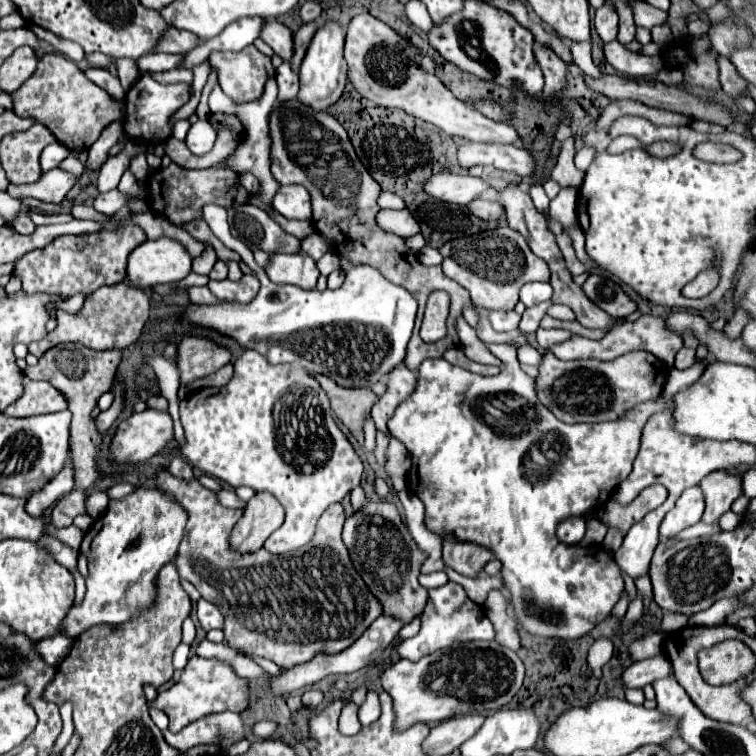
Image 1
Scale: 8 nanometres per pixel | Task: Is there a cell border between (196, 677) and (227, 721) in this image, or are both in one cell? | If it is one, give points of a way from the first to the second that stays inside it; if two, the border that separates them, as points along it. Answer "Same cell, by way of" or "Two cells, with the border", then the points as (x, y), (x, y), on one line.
Two cells, with the border (167, 729), (174, 733), (180, 732), (191, 722), (200, 720), (203, 716), (213, 712), (230, 710), (231, 712), (238, 713)

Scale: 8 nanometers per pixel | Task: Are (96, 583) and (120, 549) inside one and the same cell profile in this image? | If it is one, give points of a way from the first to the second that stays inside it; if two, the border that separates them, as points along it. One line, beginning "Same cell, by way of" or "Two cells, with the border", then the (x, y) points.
Same cell, by way of (113, 557)

